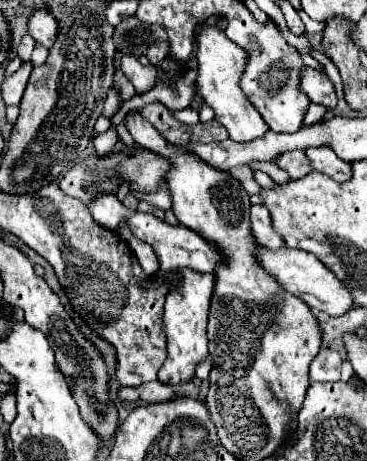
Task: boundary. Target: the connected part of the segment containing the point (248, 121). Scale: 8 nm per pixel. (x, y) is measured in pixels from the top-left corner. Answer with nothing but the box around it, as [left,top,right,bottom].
[198,27,268,143]

